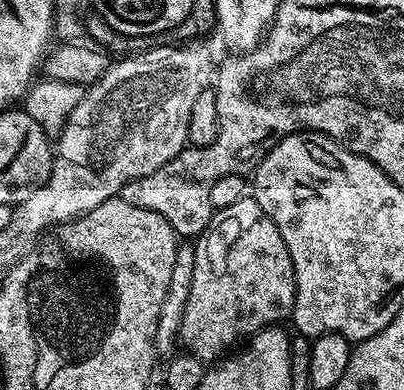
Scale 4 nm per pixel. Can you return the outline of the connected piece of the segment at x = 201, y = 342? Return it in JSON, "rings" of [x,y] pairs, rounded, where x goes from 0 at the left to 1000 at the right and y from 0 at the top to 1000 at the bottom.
{"rings":[[[609,500],[592,510],[592,521],[572,521],[572,531],[552,531],[530,544],[515,587],[485,610],[480,654],[473,751],[463,764],[443,862],[443,885],[455,903],[510,931],[535,928],[550,908],[579,892],[574,885],[594,864],[614,869],[644,844],[693,836],[696,821],[703,813],[708,821],[723,805],[735,738],[710,623],[700,623],[691,582],[671,572],[651,531],[641,531],[641,521],[626,513],[624,503]]]}

